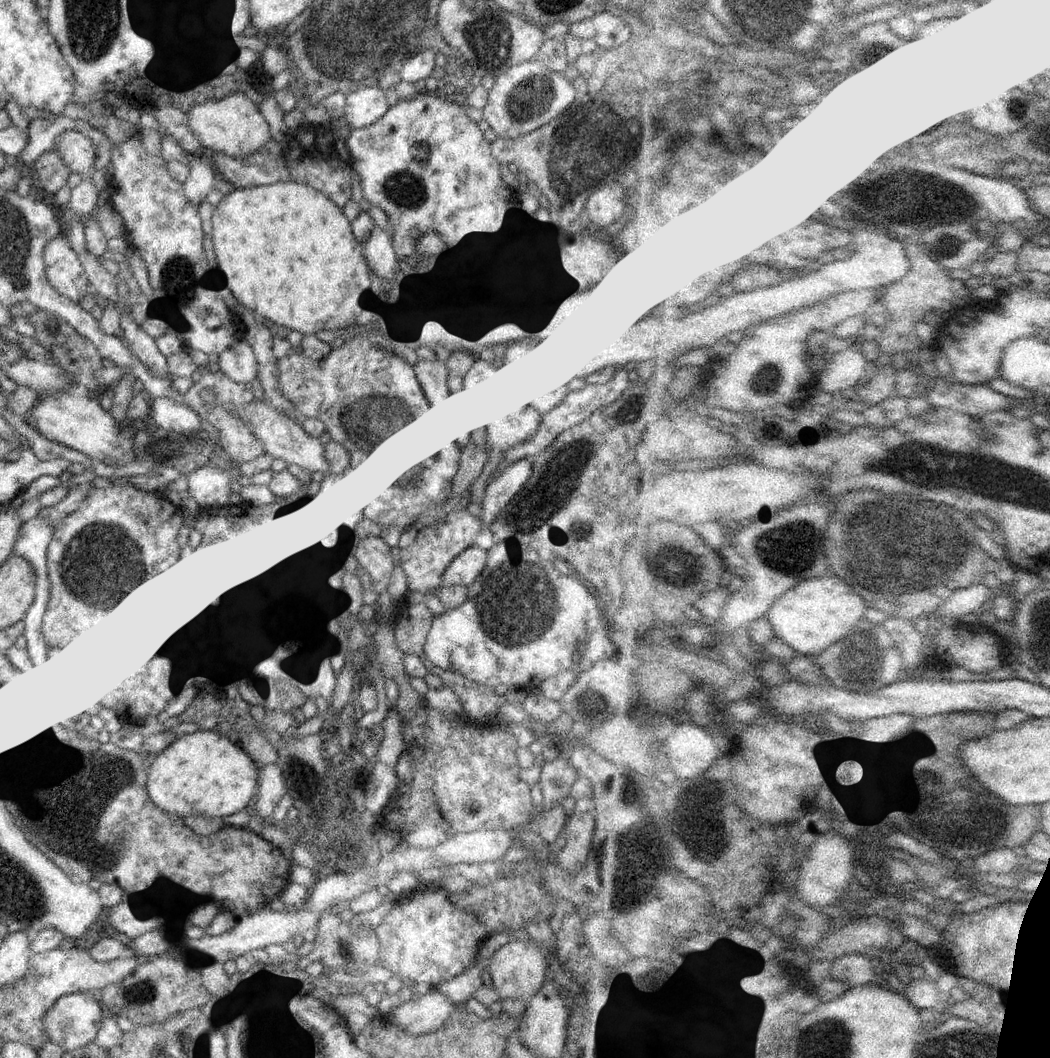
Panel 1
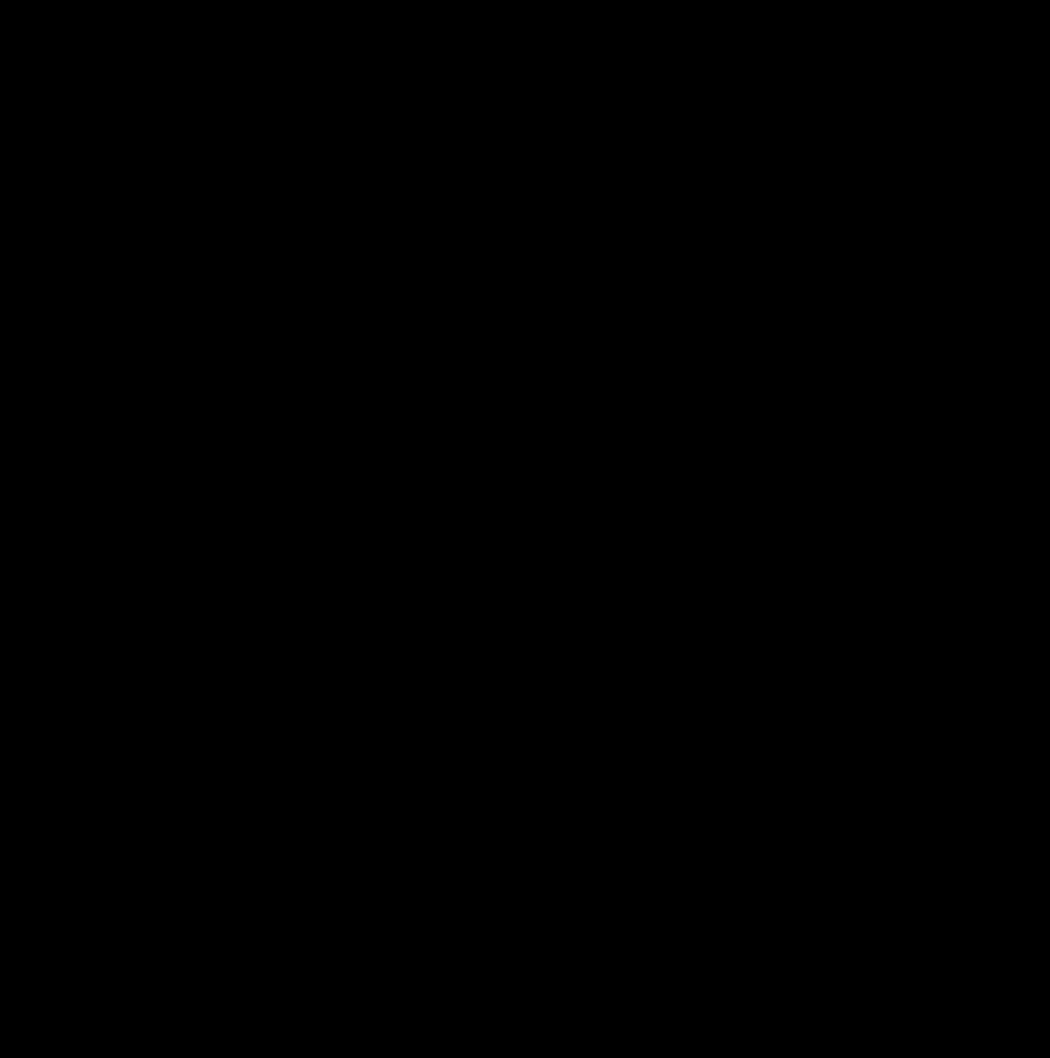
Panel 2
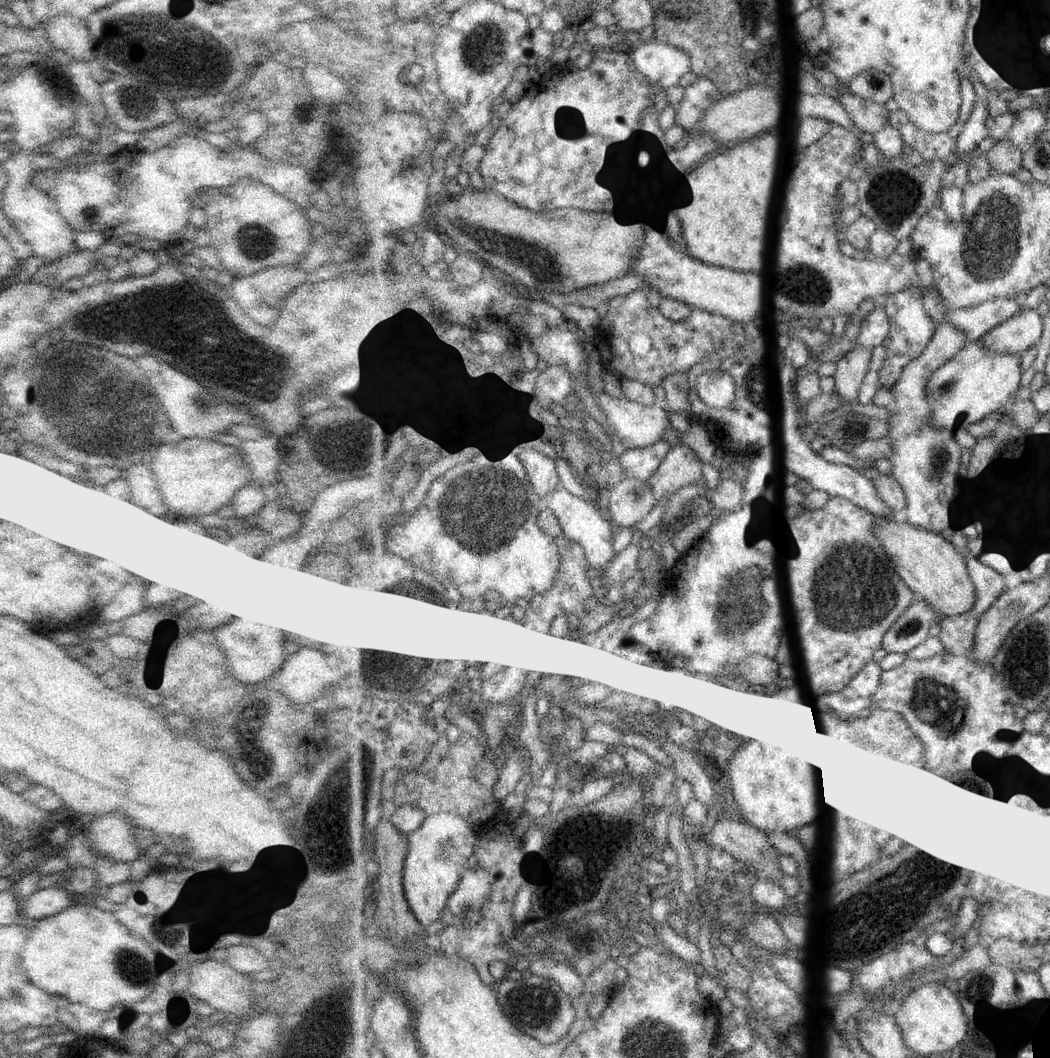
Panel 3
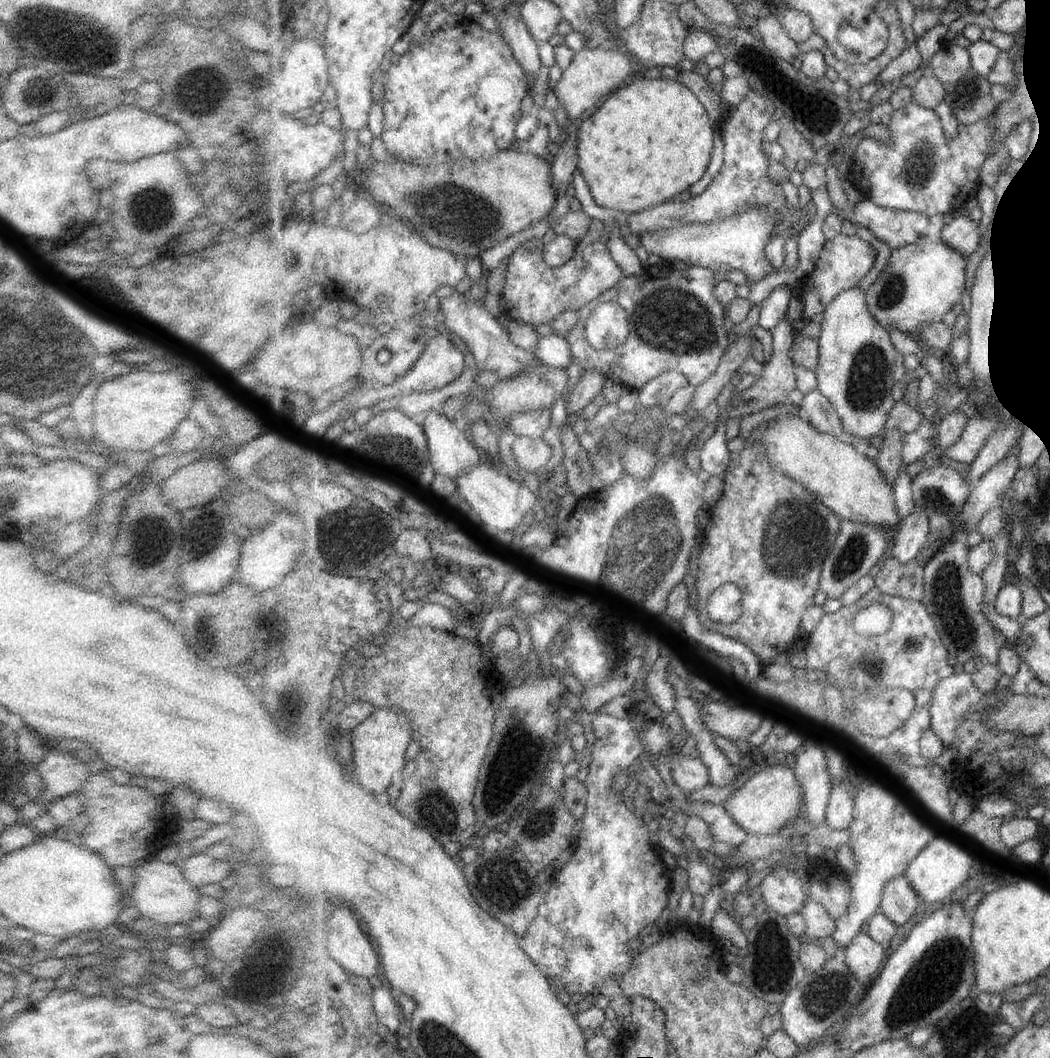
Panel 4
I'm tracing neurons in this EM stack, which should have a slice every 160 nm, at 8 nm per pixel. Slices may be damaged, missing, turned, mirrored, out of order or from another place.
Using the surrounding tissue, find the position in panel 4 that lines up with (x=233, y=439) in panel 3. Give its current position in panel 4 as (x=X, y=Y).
(x=169, y=372)

